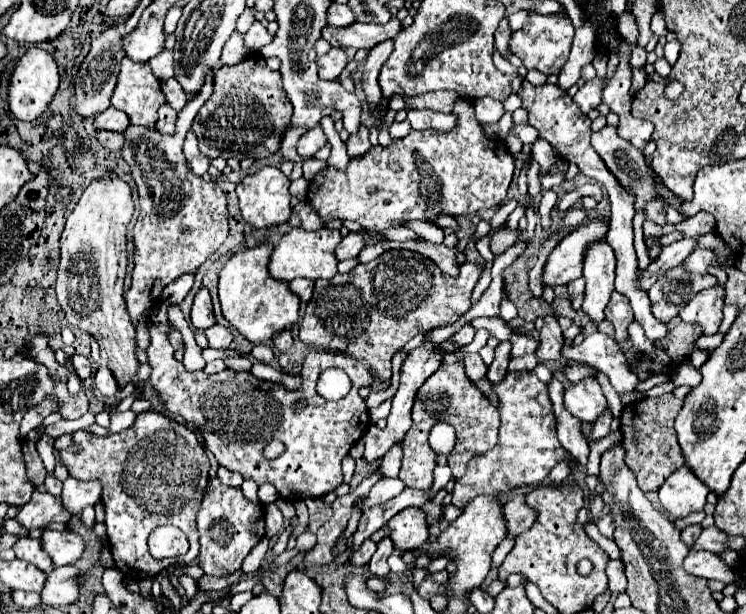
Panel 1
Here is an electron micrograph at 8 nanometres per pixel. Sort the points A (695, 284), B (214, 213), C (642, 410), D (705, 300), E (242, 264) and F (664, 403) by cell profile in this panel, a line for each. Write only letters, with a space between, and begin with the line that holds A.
A
B
C F
D
E

